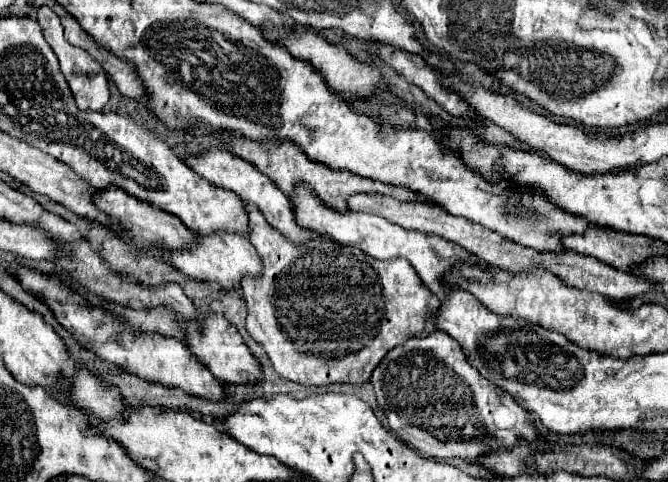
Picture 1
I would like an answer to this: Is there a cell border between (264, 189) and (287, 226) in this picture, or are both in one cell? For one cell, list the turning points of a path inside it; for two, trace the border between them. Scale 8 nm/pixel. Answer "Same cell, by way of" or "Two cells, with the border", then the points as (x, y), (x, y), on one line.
Same cell, by way of (283, 207)

